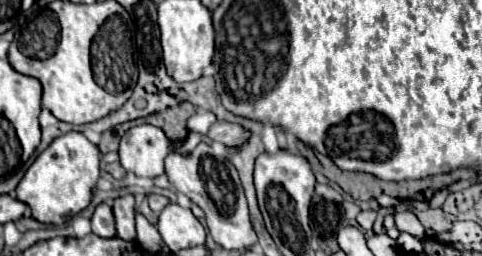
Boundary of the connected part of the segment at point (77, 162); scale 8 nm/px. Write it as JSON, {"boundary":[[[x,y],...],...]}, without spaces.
{"boundary":[[[66,132],[58,136],[26,170],[16,186],[16,198],[30,206],[32,218],[46,224],[62,224],[84,210],[92,200],[92,188],[100,176],[100,152],[80,132]]]}

